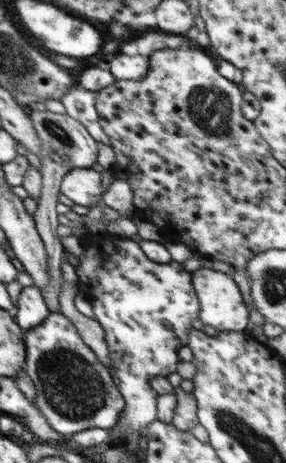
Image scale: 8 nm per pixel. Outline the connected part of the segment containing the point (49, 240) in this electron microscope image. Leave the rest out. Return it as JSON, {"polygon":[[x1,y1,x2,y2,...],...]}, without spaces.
{"polygon":[[30,111,30,117,34,130,41,138,41,195,37,202,37,210,33,215,35,227,43,240,45,251,47,254,47,265,49,274,49,285,41,290,41,295,47,304,49,312,61,313,61,304,59,294,61,293,62,271,62,256,65,254,65,249,60,242,60,236,57,233,58,212,56,204,58,203,58,194,61,190,60,181,72,169,90,169,94,162,97,162,99,148,94,137,86,130,83,124,80,124,75,118,67,114,52,113,51,111]]}

